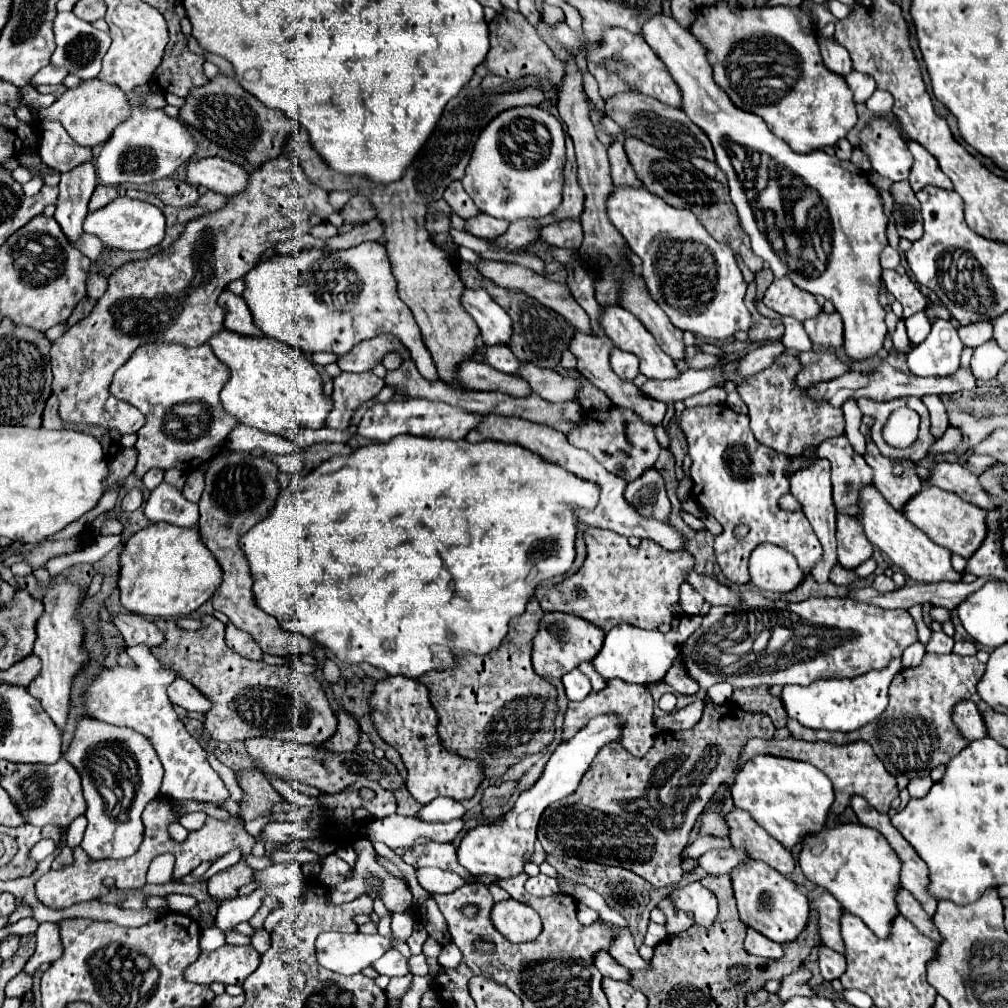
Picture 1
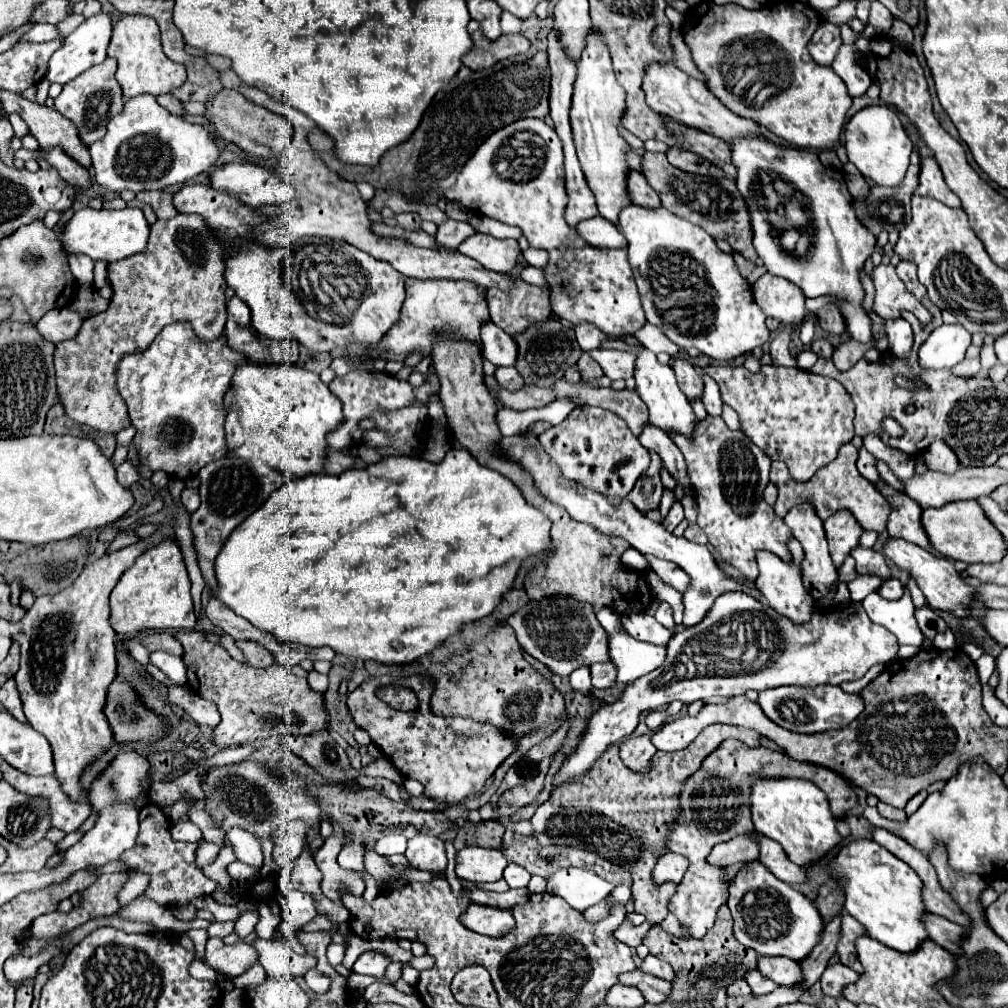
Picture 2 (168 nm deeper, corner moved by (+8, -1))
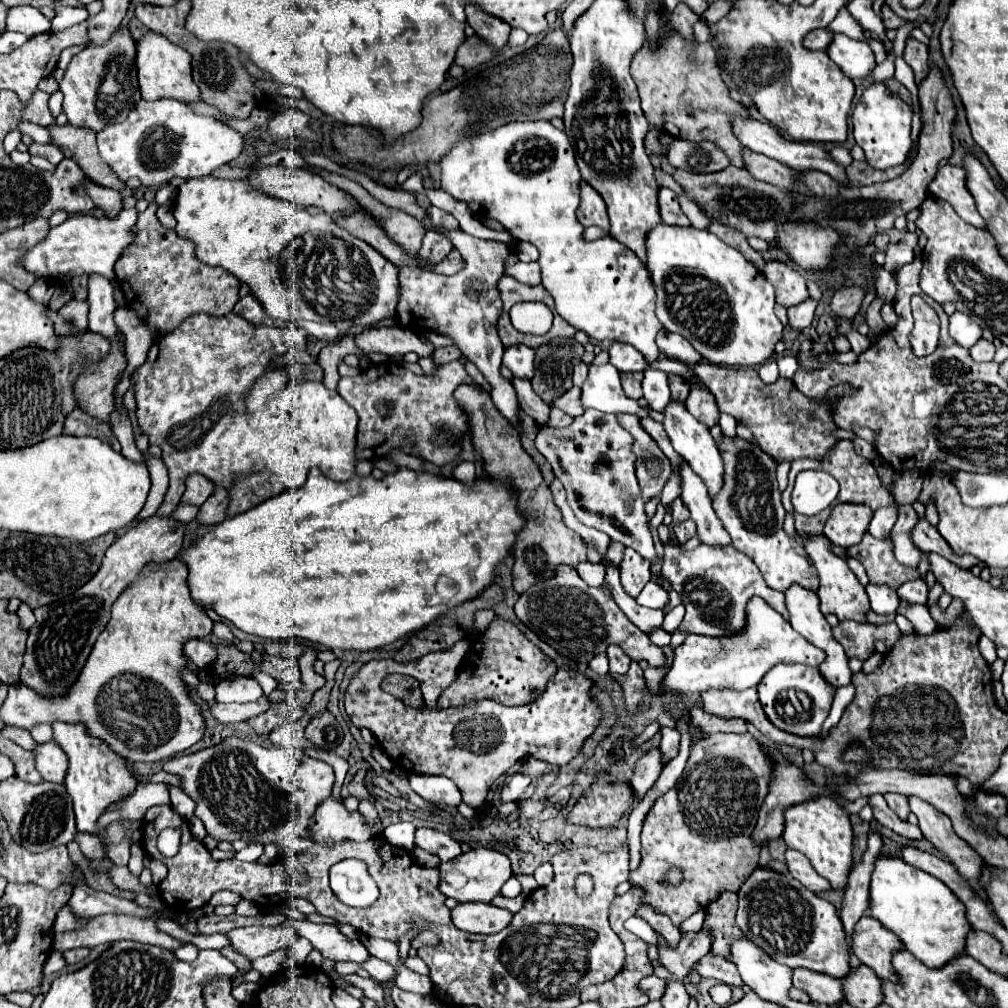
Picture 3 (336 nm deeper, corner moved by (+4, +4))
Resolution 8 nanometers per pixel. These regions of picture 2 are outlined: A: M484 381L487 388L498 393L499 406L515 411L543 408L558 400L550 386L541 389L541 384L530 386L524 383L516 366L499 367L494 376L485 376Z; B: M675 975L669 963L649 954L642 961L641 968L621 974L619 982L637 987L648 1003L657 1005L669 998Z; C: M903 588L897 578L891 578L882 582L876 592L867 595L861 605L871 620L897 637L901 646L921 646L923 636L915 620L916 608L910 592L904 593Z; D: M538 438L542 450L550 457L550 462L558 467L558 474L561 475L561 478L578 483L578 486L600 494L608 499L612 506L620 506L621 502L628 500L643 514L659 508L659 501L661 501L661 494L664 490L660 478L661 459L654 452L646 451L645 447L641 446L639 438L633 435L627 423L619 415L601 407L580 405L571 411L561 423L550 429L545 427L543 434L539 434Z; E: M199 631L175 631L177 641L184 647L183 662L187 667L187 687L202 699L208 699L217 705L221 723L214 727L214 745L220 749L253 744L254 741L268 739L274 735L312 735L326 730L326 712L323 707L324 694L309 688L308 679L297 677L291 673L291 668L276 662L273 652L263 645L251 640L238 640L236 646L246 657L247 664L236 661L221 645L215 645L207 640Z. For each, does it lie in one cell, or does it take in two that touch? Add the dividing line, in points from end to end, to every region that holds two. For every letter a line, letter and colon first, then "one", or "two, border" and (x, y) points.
A: two, border (494, 375), (499, 385), (507, 390), (515, 391), (525, 384)
B: two, border (639, 968), (651, 975), (671, 982)
C: two, border (877, 591), (883, 597), (889, 599), (900, 598), (904, 593)
D: two, border (650, 452), (649, 464), (636, 479), (628, 493), (628, 499)
E: two, border (275, 662), (266, 667), (247, 664)

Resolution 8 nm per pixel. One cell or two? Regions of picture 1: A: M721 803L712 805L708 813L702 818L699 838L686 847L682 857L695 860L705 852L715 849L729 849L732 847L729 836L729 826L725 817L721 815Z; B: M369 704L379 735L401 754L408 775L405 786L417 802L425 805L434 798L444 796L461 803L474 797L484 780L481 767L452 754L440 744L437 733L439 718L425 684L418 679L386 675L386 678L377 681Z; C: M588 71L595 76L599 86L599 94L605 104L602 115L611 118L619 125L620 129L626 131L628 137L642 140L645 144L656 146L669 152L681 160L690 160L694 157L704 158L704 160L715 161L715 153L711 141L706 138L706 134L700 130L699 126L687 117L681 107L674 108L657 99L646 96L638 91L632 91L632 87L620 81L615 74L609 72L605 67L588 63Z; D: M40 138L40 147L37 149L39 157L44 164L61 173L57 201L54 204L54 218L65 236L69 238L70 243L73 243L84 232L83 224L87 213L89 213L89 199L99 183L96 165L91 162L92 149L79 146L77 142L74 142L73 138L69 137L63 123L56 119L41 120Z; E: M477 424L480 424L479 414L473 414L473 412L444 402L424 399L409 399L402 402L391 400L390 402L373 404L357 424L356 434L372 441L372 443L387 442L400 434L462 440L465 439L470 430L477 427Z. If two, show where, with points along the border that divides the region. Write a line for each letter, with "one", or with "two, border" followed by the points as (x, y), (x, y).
A: two, border (699, 834), (706, 833), (712, 836), (727, 837)
B: one
C: two, border (631, 91), (619, 91), (604, 99)
D: two, border (90, 161), (83, 161), (61, 173)
E: one

